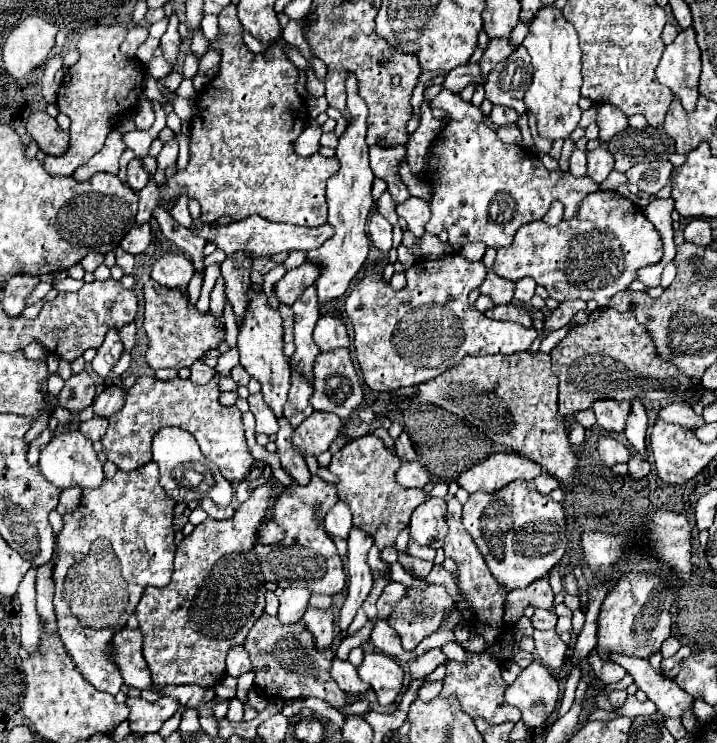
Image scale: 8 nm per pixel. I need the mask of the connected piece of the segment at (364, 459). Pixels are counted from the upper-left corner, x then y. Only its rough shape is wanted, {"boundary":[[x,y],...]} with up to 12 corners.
{"boundary":[[373,434],[327,466],[353,524],[395,546],[425,490],[395,480],[401,460]]}

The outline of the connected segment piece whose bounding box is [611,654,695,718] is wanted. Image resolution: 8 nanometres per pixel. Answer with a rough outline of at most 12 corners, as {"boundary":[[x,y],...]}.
{"boundary":[[611,654],[665,718],[693,714],[695,698],[649,660]]}

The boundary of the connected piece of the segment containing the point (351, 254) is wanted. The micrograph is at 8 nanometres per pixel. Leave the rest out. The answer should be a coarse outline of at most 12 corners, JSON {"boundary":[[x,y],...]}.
{"boundary":[[347,76],[349,122],[327,180],[335,234],[307,260],[323,266],[319,302],[339,298],[365,264],[373,206],[367,106]]}

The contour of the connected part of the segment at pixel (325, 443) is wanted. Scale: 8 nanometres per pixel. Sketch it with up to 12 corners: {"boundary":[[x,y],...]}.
{"boundary":[[313,412],[295,428],[301,454],[319,456],[331,446],[343,420]]}

